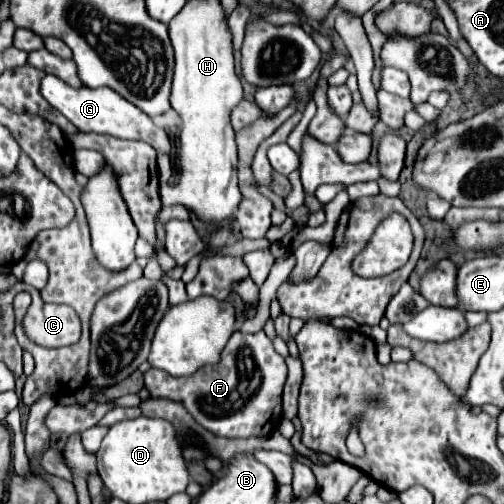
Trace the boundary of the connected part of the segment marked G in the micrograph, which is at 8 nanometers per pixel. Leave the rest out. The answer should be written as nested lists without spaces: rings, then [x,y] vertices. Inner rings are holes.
[[[45,75],[41,81],[41,95],[47,99],[49,105],[53,105],[61,115],[65,115],[79,131],[89,131],[89,133],[107,133],[115,135],[119,139],[141,139],[147,141],[151,147],[161,149],[165,153],[171,153],[171,141],[167,133],[157,127],[147,113],[143,113],[139,107],[123,99],[119,93],[115,93],[109,87],[99,87],[99,89],[73,89],[67,83],[63,83],[55,75]]]

